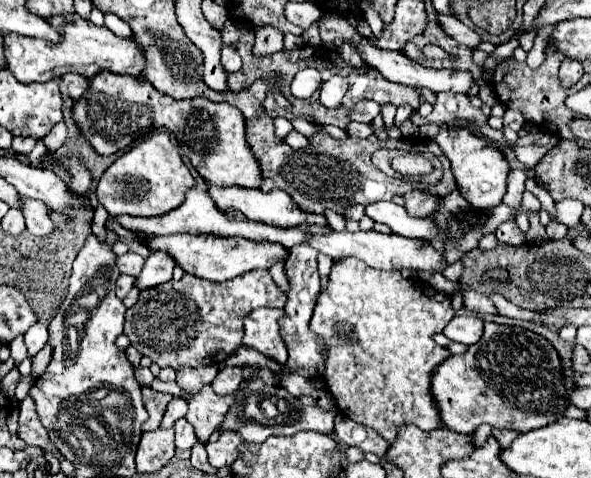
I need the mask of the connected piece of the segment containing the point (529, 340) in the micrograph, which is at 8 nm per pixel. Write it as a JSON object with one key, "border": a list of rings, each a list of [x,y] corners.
{"border":[[[485,323],[481,341],[469,345],[463,355],[451,355],[435,369],[431,393],[441,411],[443,427],[457,433],[473,433],[483,423],[527,433],[565,417],[571,405],[565,397],[565,373],[555,347],[529,329],[497,323]]]}

